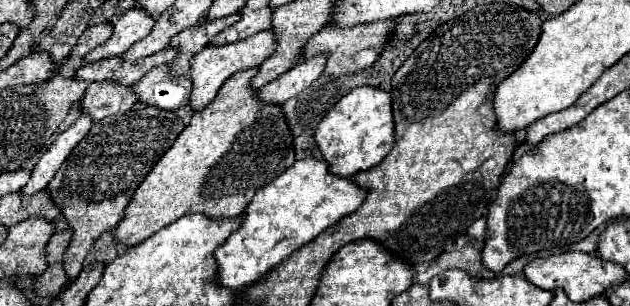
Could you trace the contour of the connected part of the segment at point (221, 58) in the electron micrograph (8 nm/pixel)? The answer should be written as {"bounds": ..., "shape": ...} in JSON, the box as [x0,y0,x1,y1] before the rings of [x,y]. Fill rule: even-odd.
{"bounds":[189,31,277,111],"shape":[[[259,31],[257,35],[251,35],[243,41],[235,41],[235,43],[227,43],[227,45],[209,45],[205,47],[199,55],[195,55],[193,65],[191,65],[191,79],[193,79],[193,91],[191,91],[191,99],[189,103],[193,105],[195,111],[201,111],[207,103],[211,103],[217,95],[217,91],[221,89],[221,85],[237,71],[243,69],[251,69],[263,63],[263,59],[269,59],[271,53],[277,47],[277,39],[275,39],[275,31]]]}

